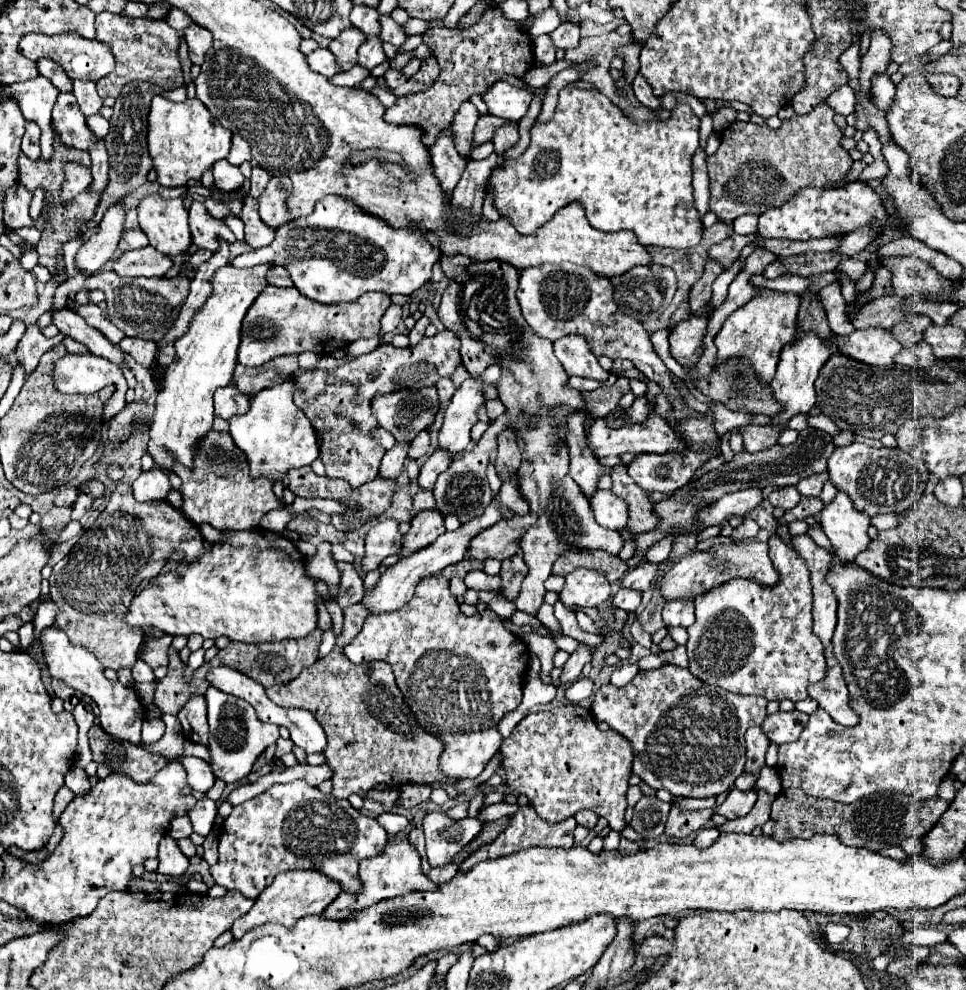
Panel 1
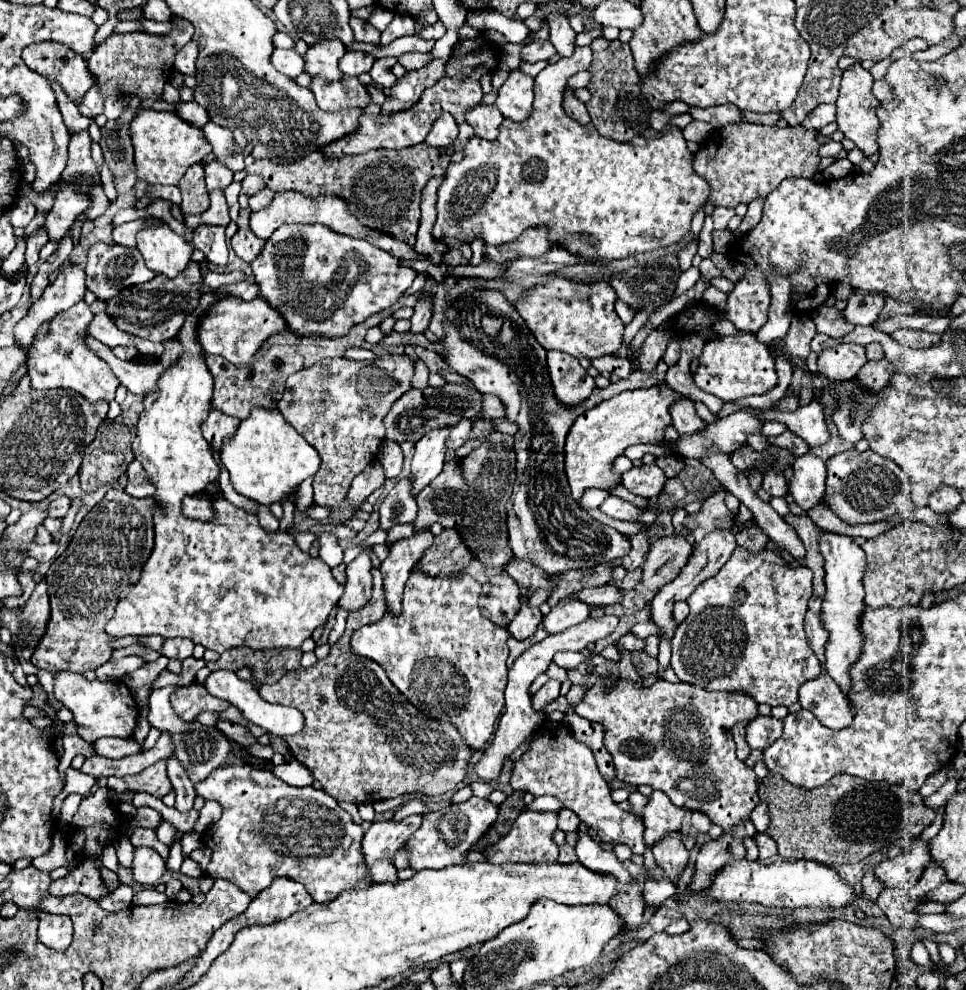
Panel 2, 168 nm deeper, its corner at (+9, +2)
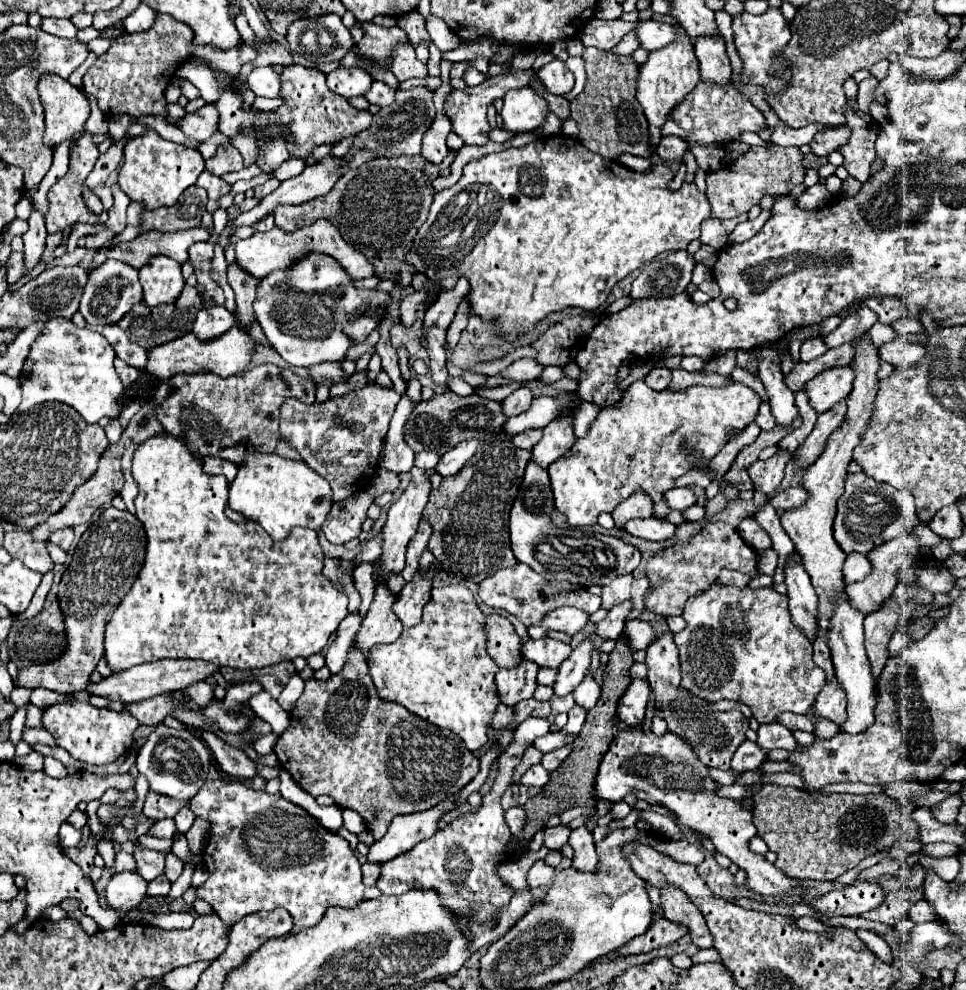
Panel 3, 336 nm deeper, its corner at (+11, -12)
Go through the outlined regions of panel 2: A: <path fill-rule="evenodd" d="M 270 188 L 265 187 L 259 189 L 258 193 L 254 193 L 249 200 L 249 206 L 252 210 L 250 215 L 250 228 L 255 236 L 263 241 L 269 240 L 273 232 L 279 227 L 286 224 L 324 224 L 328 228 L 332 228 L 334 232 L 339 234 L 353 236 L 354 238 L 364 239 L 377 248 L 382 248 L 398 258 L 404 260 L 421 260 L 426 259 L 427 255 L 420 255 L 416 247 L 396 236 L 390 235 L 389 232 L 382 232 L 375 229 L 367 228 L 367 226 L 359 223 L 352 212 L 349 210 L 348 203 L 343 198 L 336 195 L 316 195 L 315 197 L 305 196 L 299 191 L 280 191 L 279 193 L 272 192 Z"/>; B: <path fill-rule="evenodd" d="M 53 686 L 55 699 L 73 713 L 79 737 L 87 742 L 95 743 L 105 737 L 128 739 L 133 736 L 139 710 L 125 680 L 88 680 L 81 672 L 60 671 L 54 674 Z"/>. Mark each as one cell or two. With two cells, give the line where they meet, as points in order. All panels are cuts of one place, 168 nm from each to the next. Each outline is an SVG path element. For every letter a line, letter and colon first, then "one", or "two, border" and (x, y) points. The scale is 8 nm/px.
A: two, border (275, 193), (268, 205), (261, 210), (252, 212)
B: one

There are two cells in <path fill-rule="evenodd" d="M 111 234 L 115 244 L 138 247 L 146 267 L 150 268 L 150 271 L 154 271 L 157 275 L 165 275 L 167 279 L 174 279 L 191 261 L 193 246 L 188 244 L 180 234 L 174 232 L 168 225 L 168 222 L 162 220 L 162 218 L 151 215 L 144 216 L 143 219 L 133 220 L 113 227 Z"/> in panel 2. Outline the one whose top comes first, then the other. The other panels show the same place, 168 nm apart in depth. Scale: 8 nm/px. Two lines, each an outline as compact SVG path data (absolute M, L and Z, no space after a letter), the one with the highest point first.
M151 215L143 219L136 241L146 267L157 275L174 279L191 261L193 246L174 232L166 220Z
M137 219L113 227L111 234L114 243L122 246L137 247L136 235L143 228L143 224L144 219Z

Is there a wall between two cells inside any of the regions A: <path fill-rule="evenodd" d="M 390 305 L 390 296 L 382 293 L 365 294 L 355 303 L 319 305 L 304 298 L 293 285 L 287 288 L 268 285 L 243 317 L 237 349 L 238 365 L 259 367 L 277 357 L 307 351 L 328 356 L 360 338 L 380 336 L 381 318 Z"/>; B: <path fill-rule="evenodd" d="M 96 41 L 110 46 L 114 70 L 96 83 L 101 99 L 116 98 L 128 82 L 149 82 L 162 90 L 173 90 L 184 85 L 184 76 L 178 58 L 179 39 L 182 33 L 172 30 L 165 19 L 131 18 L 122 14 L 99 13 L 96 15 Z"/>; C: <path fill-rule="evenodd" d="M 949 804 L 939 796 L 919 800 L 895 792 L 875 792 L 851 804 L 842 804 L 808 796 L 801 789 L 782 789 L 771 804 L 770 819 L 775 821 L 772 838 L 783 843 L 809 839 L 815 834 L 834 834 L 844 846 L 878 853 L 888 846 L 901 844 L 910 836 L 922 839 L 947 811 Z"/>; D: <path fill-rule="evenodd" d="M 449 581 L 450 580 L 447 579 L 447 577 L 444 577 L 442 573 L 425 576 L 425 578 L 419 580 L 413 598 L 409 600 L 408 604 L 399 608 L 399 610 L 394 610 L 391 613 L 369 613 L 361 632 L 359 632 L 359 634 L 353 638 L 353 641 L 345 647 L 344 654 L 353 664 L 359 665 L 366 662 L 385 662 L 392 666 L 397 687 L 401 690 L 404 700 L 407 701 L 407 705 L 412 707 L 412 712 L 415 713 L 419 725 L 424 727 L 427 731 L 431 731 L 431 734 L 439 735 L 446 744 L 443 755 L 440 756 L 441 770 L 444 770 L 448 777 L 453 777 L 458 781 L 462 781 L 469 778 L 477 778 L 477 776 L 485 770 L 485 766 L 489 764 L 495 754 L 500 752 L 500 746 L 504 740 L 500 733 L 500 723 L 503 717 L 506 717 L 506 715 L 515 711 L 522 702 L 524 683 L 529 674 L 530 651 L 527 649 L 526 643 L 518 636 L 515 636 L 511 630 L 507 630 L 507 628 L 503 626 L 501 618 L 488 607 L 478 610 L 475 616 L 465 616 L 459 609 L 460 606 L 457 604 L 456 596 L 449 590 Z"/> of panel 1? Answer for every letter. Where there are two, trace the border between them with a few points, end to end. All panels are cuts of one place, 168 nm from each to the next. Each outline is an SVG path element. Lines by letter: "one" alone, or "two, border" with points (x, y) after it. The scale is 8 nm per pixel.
A: one
B: one
C: one
D: one

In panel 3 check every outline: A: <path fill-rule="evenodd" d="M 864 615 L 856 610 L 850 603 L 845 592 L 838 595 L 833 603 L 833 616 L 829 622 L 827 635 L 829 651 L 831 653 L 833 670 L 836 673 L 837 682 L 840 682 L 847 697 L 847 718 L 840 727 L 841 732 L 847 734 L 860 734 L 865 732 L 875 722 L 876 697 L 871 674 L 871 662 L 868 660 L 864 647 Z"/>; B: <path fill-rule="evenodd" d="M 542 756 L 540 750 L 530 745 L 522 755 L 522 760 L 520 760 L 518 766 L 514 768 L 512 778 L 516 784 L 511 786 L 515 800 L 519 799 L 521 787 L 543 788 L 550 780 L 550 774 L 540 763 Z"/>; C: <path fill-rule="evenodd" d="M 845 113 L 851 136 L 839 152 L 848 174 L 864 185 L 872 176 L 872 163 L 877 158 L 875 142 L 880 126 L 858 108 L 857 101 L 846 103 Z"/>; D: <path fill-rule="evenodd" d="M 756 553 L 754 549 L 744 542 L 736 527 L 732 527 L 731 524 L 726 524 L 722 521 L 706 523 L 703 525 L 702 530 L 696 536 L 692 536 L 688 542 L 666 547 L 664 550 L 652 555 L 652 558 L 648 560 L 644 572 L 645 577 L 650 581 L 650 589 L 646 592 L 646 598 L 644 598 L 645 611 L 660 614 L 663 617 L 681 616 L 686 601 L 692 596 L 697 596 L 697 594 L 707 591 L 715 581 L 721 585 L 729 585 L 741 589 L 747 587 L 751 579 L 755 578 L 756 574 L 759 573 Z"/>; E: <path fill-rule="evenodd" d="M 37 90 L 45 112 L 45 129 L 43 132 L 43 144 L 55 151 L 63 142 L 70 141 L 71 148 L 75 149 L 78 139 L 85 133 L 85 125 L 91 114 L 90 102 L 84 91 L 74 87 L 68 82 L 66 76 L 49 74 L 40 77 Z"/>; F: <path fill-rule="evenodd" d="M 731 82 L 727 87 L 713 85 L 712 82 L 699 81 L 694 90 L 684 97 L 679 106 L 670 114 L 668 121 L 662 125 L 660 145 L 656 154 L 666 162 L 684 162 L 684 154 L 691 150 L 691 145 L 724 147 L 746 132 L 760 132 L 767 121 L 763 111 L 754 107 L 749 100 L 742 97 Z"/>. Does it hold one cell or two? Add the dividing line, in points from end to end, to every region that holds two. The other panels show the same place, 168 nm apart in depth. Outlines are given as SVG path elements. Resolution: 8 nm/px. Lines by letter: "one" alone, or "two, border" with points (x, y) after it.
A: one
B: two, border (539, 763), (534, 763), (516, 783)
C: one
D: two, border (751, 578), (743, 571), (727, 569), (725, 567), (717, 575), (717, 580)
E: one
F: two, border (661, 137), (674, 135), (684, 139), (690, 145)

